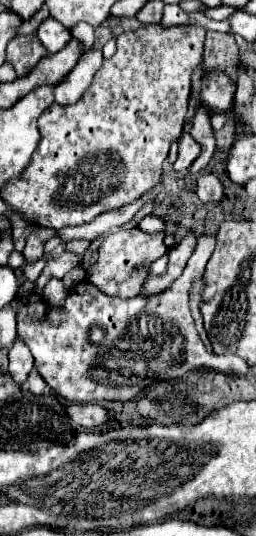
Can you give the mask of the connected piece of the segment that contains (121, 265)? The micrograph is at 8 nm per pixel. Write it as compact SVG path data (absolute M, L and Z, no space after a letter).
M123 228L113 234L109 234L103 244L99 246L99 258L93 266L87 270L87 280L91 284L97 284L97 288L107 296L117 298L133 298L137 296L137 284L141 286L149 274L149 264L165 254L161 234L145 234L139 228Z

